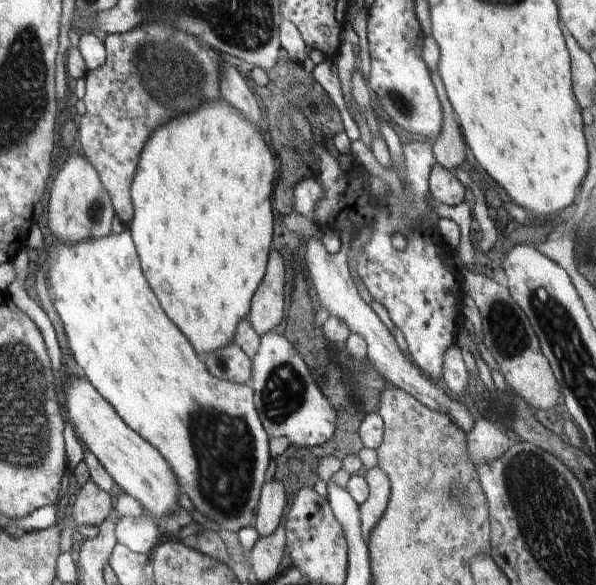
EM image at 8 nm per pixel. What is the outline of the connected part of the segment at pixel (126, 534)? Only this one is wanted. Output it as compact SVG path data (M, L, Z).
M149 515L141 517L121 517L115 525L117 545L125 545L127 549L149 555L157 541L157 525Z

